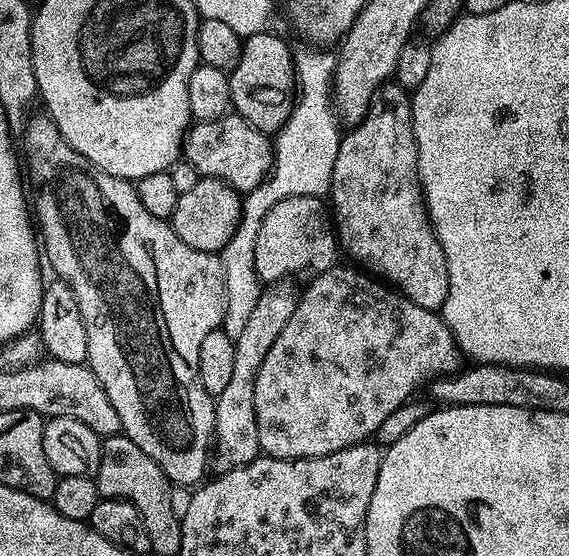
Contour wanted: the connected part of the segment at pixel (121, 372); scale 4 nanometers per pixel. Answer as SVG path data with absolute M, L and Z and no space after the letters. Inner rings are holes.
M35 115L32 123L29 125L30 132L30 160L34 163L34 192L38 197L33 197L32 210L36 215L37 223L40 225L41 245L44 247L44 260L54 271L53 275L57 279L63 280L76 296L76 302L80 306L80 318L84 318L84 330L88 334L88 354L86 355L86 364L96 374L100 386L104 386L104 394L108 394L108 399L112 406L116 406L116 414L120 414L122 423L122 432L164 474L170 479L171 485L174 486L198 486L203 483L207 475L206 467L209 469L212 464L212 445L214 439L214 401L215 397L210 396L204 390L204 386L198 377L198 359L200 358L200 346L208 334L219 331L222 326L222 319L226 313L226 291L224 290L224 266L222 265L221 255L213 252L201 252L192 250L174 233L174 229L169 223L144 210L144 202L140 202L138 189L131 181L121 180L104 170L89 164L72 146L68 146L66 139L60 134L56 122L50 119L49 115Z

